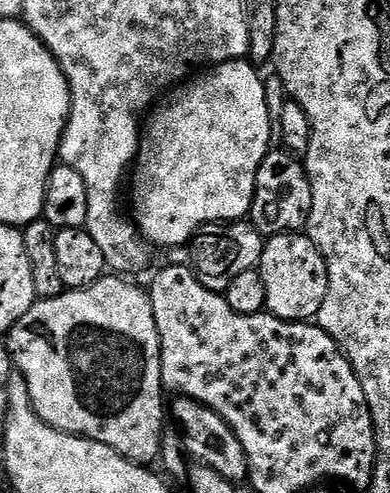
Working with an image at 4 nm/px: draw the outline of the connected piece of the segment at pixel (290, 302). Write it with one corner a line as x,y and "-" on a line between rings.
305,232
271,234
262,247
257,271
264,280
266,310
285,322
308,322
317,319
320,304
328,296
328,268
320,248

